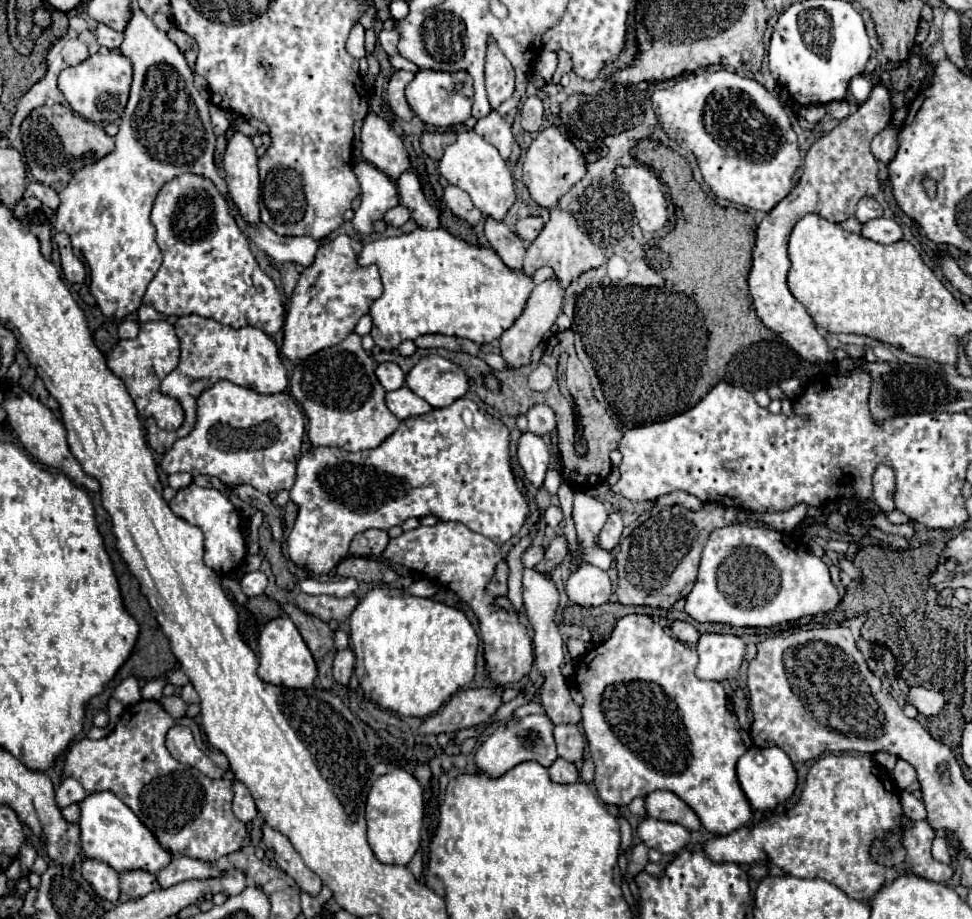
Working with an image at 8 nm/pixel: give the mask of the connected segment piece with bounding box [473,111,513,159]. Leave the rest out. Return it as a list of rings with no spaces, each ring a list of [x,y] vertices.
[[[491,111],[487,117],[479,119],[473,127],[477,135],[481,135],[485,141],[497,147],[503,159],[509,159],[511,155],[511,145],[513,145],[513,135],[511,135],[511,125],[499,117],[497,111]]]

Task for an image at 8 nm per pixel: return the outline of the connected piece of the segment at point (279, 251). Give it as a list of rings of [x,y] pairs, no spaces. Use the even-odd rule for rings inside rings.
[[[247,223],[249,239],[267,253],[277,263],[301,263],[303,267],[311,265],[315,259],[315,251],[319,243],[307,235],[301,237],[279,237],[267,225],[249,225]]]

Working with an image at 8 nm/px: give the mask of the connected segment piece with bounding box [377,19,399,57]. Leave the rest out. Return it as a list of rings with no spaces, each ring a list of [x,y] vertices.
[[[395,19],[393,29],[381,29],[381,33],[377,35],[377,41],[389,57],[395,55],[397,53],[397,43],[399,43],[399,19]]]

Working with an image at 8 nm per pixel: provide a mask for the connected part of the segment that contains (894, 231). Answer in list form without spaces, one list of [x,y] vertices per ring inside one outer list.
[[[885,217],[871,219],[871,221],[863,223],[861,225],[861,235],[867,237],[867,239],[873,239],[877,243],[883,243],[883,245],[903,239],[901,227],[893,219],[885,219]]]

